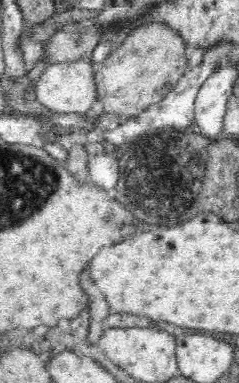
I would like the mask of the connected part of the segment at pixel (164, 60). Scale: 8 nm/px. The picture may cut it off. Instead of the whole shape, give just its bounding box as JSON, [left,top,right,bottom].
[96,21,190,118]

